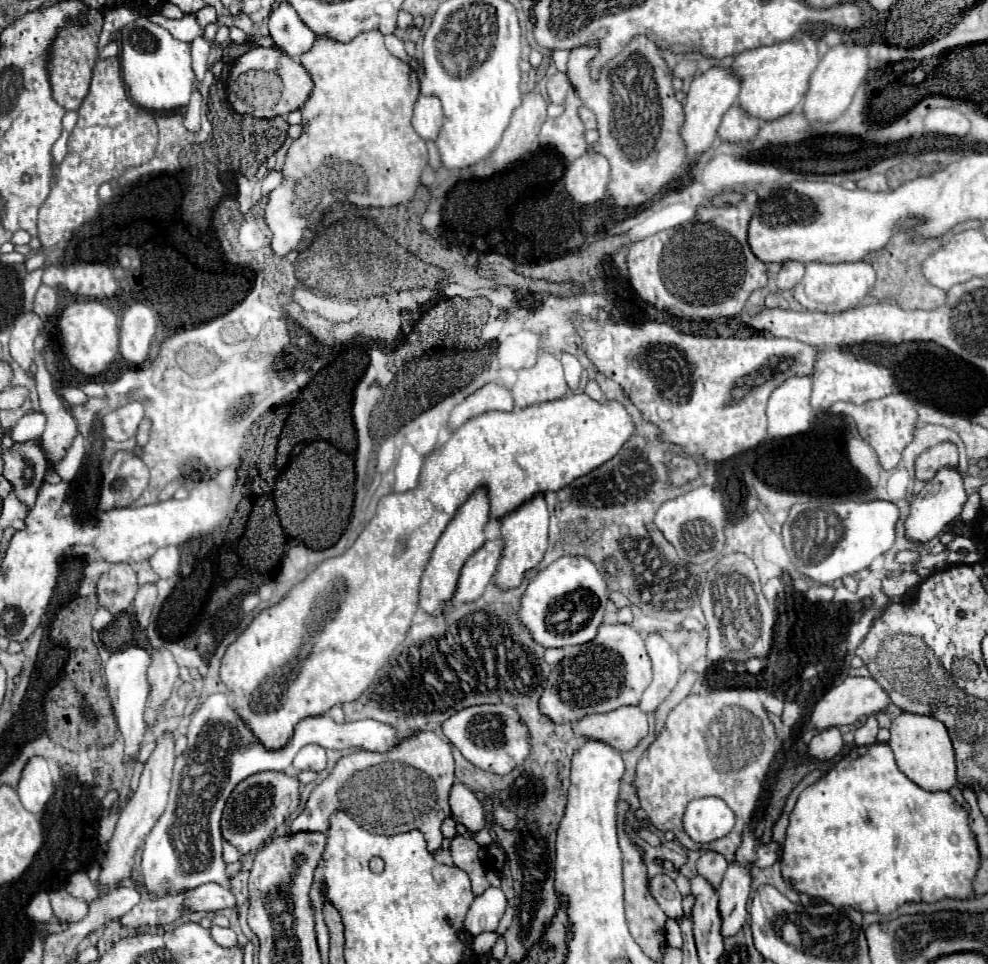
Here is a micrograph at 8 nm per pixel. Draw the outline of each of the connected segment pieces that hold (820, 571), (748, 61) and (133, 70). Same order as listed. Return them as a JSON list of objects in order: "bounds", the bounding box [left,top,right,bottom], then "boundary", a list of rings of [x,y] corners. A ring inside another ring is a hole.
[{"bounds":[799,500,899,584],"boundary":[[[869,500],[869,502],[839,502],[831,506],[833,512],[843,518],[843,538],[835,544],[833,552],[817,564],[799,564],[799,570],[819,584],[833,584],[845,574],[855,574],[873,562],[873,558],[885,554],[895,544],[895,528],[899,522],[899,506],[887,500]]]},{"bounds":[731,30,819,120],"boundary":[[[799,30],[797,34],[793,34],[793,38],[785,42],[759,46],[737,54],[731,68],[737,76],[741,76],[741,84],[743,84],[739,94],[739,106],[747,114],[763,120],[773,120],[793,112],[807,94],[809,78],[817,68],[817,62],[819,62],[817,38],[803,30]]]},{"bounds":[121,16,195,112],"boundary":[[[139,16],[127,26],[127,32],[121,32],[121,68],[123,68],[123,78],[129,88],[129,94],[139,106],[153,112],[169,112],[189,104],[191,84],[195,76],[191,68],[191,48],[187,42],[175,40],[165,28],[151,22],[147,16]]]}]

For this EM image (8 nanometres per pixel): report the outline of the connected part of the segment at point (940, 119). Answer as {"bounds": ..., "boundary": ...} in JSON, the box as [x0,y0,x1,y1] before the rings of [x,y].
{"bounds":[927,108,969,136],"boundary":[[[933,108],[927,116],[927,132],[965,136],[969,132],[969,120],[965,114],[953,108]]]}

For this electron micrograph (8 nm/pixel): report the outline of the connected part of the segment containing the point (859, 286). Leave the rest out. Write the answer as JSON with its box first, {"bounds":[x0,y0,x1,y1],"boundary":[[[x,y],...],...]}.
{"bounds":[793,262,875,312],"boundary":[[[809,262],[803,280],[793,288],[795,300],[805,310],[817,312],[843,312],[861,304],[875,284],[875,270],[869,262],[843,262],[843,264],[821,264]]]}

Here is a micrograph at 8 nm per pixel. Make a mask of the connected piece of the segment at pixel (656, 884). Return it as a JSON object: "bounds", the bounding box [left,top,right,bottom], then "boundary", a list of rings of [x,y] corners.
{"bounds":[649,874,683,920],"boundary":[[[657,874],[649,880],[649,890],[653,894],[653,898],[659,902],[659,906],[663,908],[663,912],[673,918],[673,920],[681,920],[683,916],[683,908],[681,908],[681,892],[677,890],[673,878],[669,874]]]}

